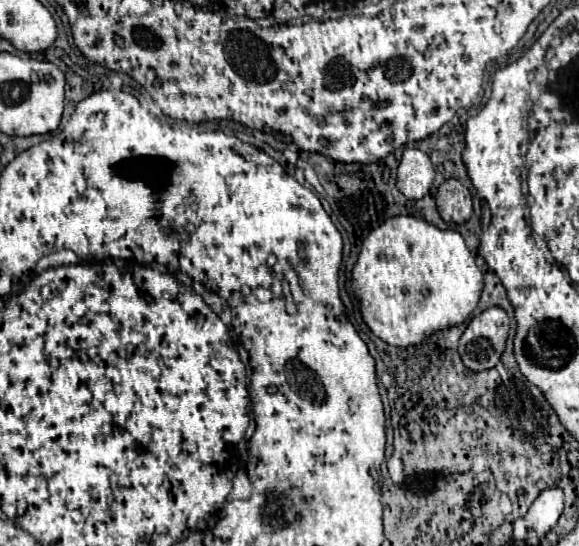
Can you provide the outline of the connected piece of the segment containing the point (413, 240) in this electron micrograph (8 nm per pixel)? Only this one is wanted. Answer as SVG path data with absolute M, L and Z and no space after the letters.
M394 216L368 234L362 244L358 262L352 270L354 292L362 302L362 316L370 330L392 346L420 344L430 334L458 326L476 308L482 292L482 272L478 270L472 252L456 230L440 230L416 216Z

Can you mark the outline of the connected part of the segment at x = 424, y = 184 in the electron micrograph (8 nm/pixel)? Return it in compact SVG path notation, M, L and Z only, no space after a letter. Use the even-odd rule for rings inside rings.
M406 148L398 166L396 186L402 194L410 194L412 200L418 200L430 192L434 180L434 166L428 154L418 148Z

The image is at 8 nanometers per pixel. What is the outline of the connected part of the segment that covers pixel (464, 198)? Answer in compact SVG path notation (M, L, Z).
M448 178L440 184L436 204L438 204L438 212L444 222L450 220L450 222L462 224L472 216L470 190L454 178Z

